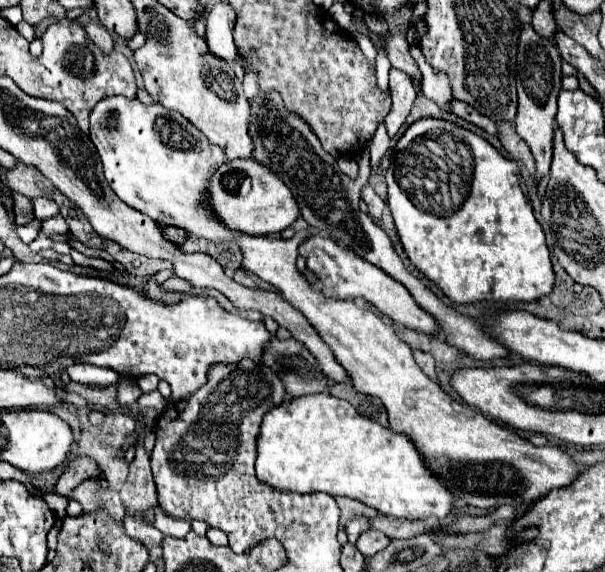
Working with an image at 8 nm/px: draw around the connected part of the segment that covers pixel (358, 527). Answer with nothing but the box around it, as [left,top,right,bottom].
[347,517,371,543]

